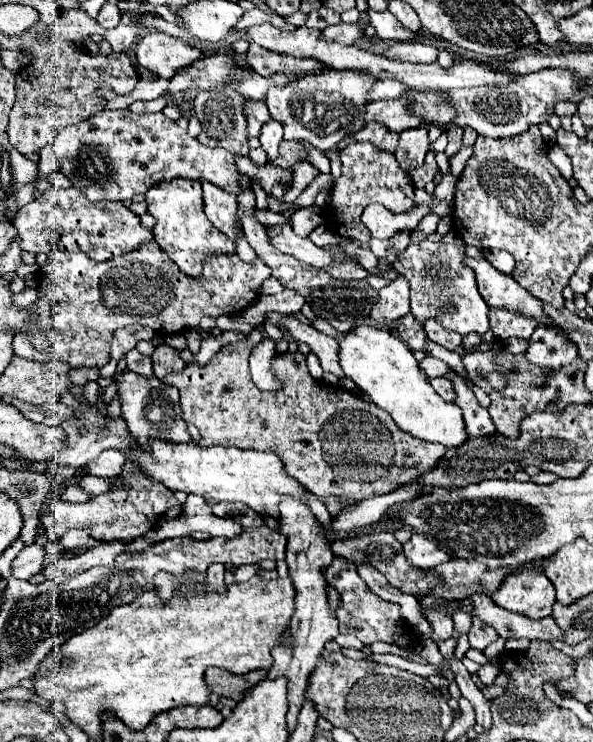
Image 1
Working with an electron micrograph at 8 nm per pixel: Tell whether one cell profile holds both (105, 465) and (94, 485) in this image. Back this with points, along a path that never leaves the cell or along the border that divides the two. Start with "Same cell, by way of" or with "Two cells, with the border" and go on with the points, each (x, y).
Two cells, with the border (86, 475), (93, 475), (96, 477), (103, 477), (114, 480)

